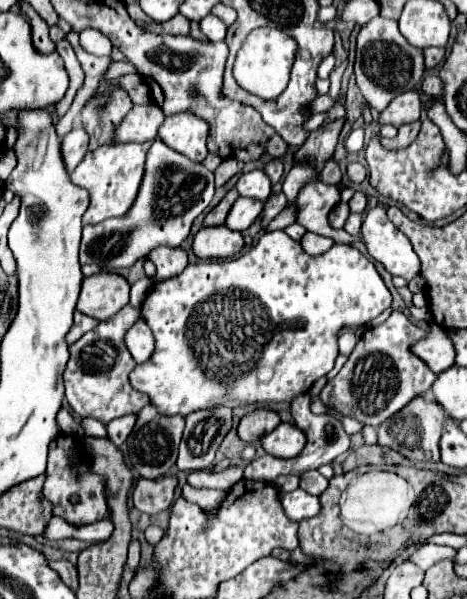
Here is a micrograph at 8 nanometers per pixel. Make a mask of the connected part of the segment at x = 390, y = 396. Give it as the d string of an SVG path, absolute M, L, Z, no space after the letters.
M393 311L383 325L371 327L363 333L347 363L323 387L319 395L321 401L363 425L379 427L387 417L405 407L413 397L423 395L433 385L433 373L427 365L423 365L423 361L419 361L419 357L415 357L415 353L411 353L411 345L423 337L425 331L421 327L413 325L403 313Z

